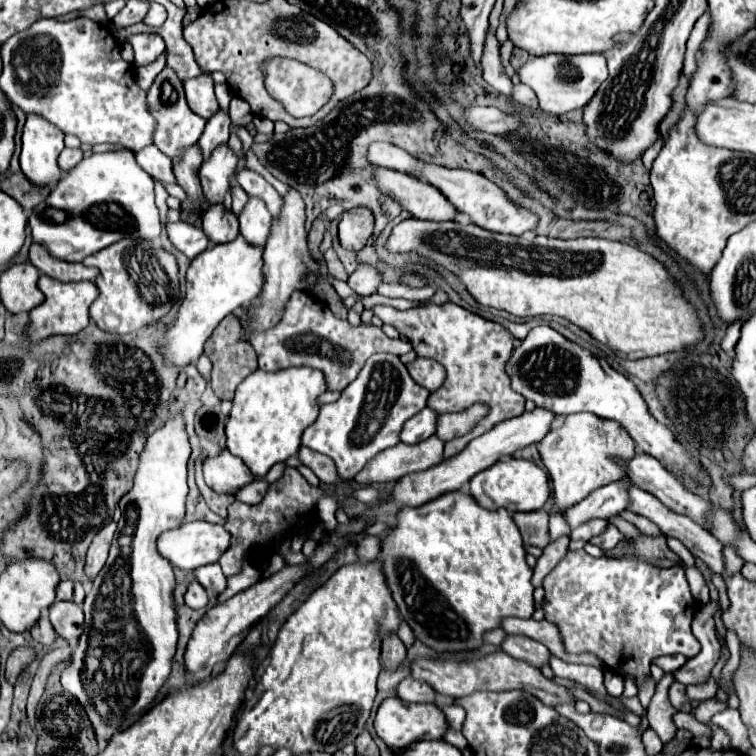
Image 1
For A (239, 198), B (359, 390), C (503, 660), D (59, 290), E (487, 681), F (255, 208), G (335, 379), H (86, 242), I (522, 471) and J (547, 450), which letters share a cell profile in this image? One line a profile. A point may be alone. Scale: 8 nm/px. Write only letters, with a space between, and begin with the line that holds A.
A
B
C E
D
F
G
H
I
J

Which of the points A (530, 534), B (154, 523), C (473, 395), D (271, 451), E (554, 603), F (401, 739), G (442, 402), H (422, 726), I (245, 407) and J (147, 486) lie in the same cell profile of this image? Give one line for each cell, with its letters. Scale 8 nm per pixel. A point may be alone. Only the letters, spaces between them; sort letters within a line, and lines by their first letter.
A
B J
C G
D I
E
F H

